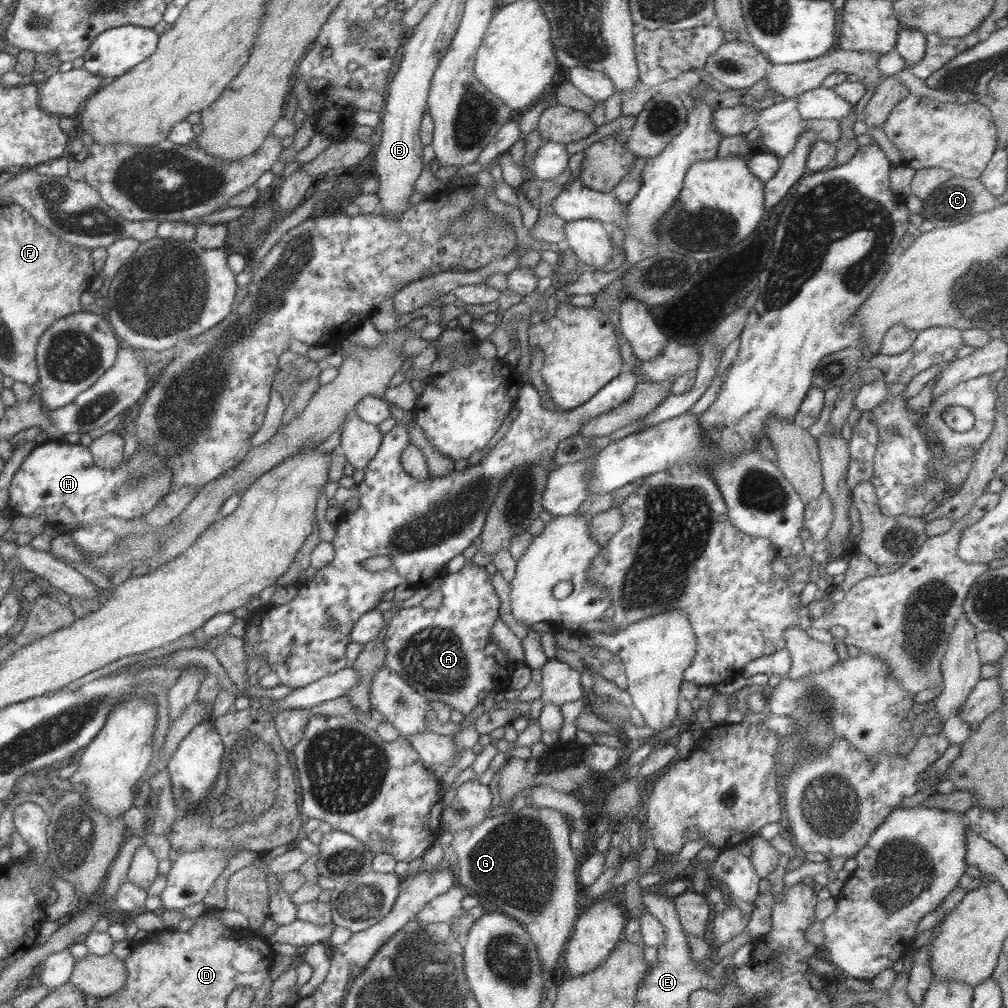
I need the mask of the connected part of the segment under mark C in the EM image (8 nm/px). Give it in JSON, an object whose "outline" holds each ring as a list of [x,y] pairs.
{"outline":[[[952,177],[939,187],[935,187],[933,192],[923,200],[921,216],[923,220],[932,222],[935,228],[947,228],[947,226],[967,222],[977,213],[991,210],[998,204],[995,197],[987,192],[978,179]]]}

